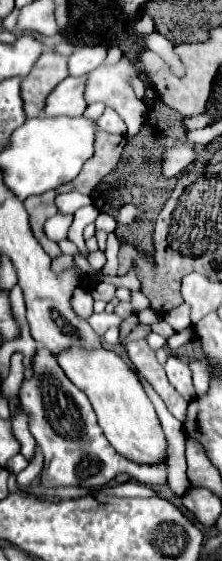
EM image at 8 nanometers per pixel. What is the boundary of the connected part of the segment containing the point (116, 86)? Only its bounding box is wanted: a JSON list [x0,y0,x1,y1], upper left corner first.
[84,58,146,122]

